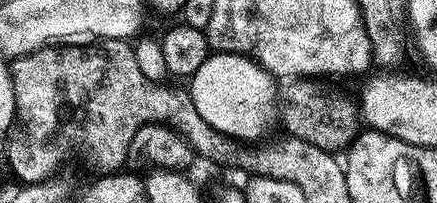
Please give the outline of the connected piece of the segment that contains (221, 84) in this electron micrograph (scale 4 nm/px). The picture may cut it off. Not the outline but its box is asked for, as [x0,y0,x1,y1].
[188,52,276,141]

